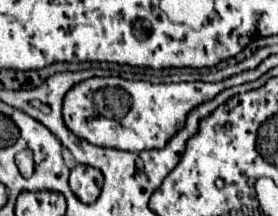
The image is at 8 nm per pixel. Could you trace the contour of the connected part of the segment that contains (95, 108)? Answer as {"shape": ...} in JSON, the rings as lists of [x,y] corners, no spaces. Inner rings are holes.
{"shape":[[[258,68],[240,72],[236,76],[230,76],[222,82],[178,82],[178,84],[150,84],[144,80],[124,80],[120,76],[108,76],[108,78],[88,78],[78,82],[64,98],[62,104],[62,118],[66,128],[76,134],[78,138],[84,138],[86,142],[102,148],[116,148],[116,150],[128,150],[128,152],[142,152],[152,148],[162,148],[186,122],[188,112],[206,102],[212,100],[218,92],[224,88],[232,88],[250,80],[258,78]],[[120,88],[124,88],[130,98],[130,110],[124,114],[120,110]]]}

